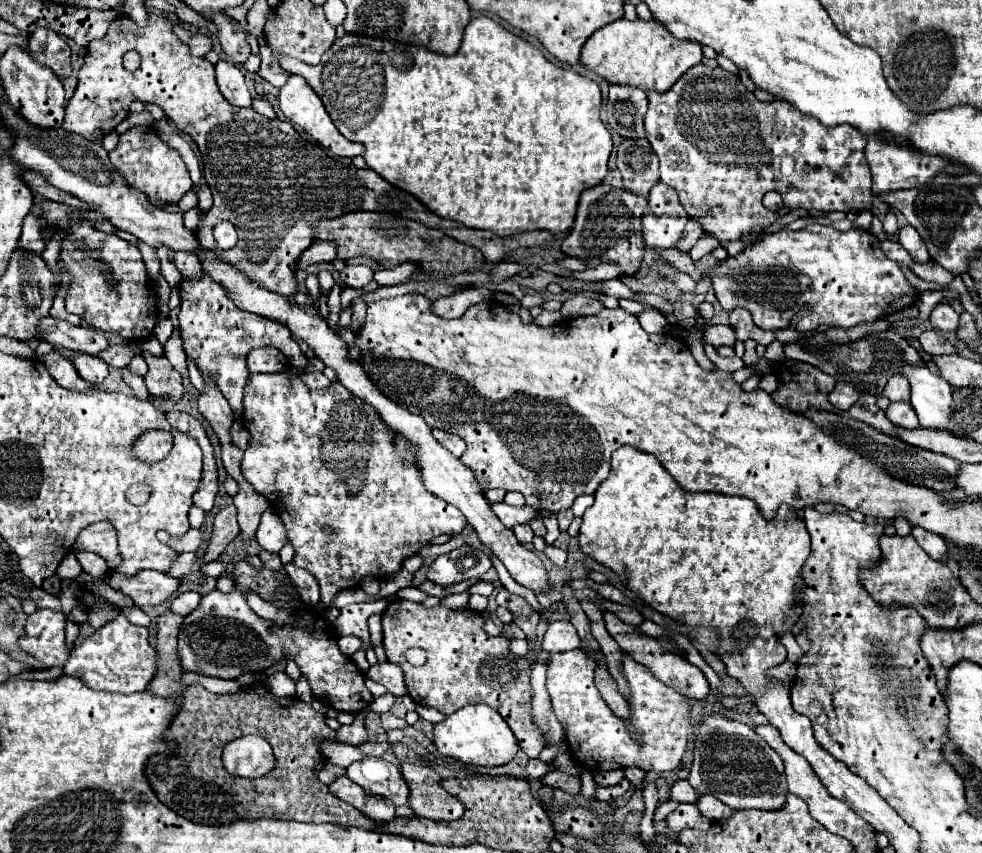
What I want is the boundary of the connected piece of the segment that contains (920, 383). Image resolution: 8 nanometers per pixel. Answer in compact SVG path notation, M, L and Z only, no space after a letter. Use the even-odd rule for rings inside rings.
M904 366L902 376L906 376L910 382L910 404L920 418L920 426L948 430L952 386L944 378L932 374L926 366Z

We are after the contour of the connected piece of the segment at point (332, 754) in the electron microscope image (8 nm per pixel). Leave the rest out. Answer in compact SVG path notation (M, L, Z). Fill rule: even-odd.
M328 740L320 742L320 752L324 752L324 758L330 764L336 764L336 766L342 766L342 768L348 768L352 762L364 758L360 748L344 744L344 742L328 742Z

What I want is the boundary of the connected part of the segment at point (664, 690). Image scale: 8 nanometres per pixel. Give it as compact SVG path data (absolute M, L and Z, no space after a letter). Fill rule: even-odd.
M558 652L552 654L548 664L548 692L552 698L554 712L566 730L566 742L570 756L590 772L608 772L618 768L638 766L644 772L668 772L680 766L680 758L686 750L688 736L692 732L692 716L688 698L680 696L676 690L668 688L652 676L646 666L632 662L624 656L622 672L626 674L632 700L630 700L630 726L642 732L642 744L636 744L630 736L628 722L616 718L594 684L596 662L586 656L586 652Z

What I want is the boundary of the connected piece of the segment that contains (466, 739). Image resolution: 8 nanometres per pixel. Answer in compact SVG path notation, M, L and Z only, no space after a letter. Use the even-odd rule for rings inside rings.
M476 704L476 706L464 706L458 712L446 716L440 724L434 728L434 744L440 754L456 758L466 764L474 766L502 766L514 760L516 752L520 750L516 736L512 734L510 726L504 722L504 718L490 706Z

